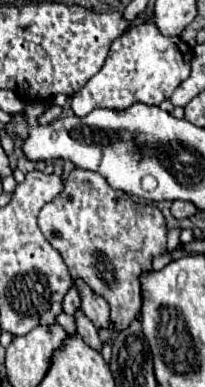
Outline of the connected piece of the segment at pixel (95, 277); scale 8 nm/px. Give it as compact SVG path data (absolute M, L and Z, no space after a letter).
M74 168L64 180L64 190L48 202L38 214L38 226L44 238L60 252L72 278L82 278L96 294L110 304L110 332L122 332L136 318L142 302L140 274L150 268L152 260L166 252L166 220L154 204L134 202L126 192L114 190L108 182L90 170Z

